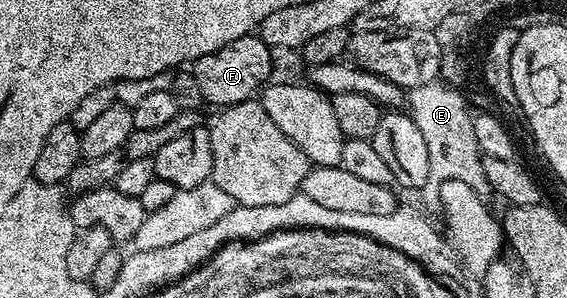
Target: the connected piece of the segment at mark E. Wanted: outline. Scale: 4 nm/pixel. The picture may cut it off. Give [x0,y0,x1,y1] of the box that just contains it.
[406,81,490,196]

